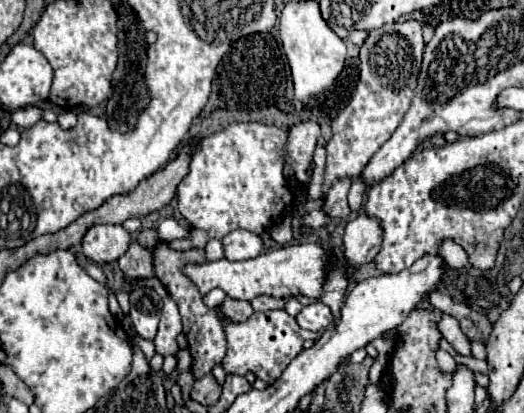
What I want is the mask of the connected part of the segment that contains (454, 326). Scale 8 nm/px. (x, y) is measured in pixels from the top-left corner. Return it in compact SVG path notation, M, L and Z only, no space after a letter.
M442 315L442 321L438 321L438 331L442 337L460 353L460 355L470 355L470 339L462 333L458 321L450 315Z

